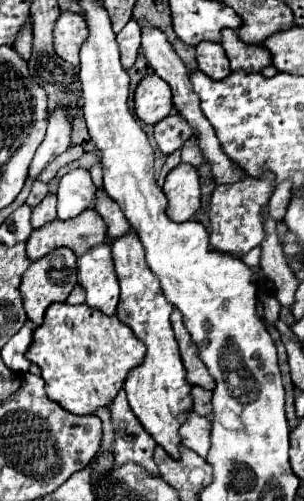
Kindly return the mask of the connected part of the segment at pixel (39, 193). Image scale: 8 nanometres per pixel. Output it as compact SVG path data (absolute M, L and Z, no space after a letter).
M34 181L34 185L32 185L32 191L30 191L30 197L28 197L28 205L30 207L36 207L44 197L48 195L48 185L46 183L42 183L42 181Z

